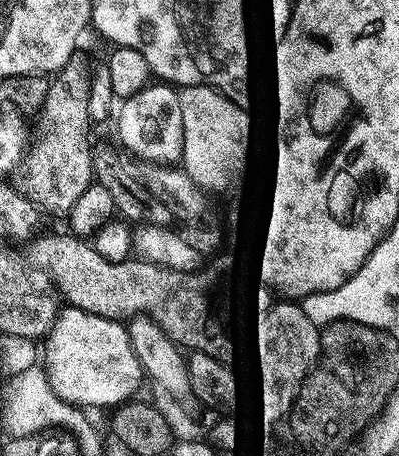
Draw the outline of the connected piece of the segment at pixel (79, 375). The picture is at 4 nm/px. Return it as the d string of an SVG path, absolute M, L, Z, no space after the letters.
M68 305L58 310L57 320L44 340L43 363L47 368L51 389L58 397L63 402L73 403L84 409L90 409L90 407L113 409L118 404L132 400L138 394L136 391L141 387L141 379L143 381L143 370L132 349L126 326L118 320L104 319L95 313L87 313L83 309Z

